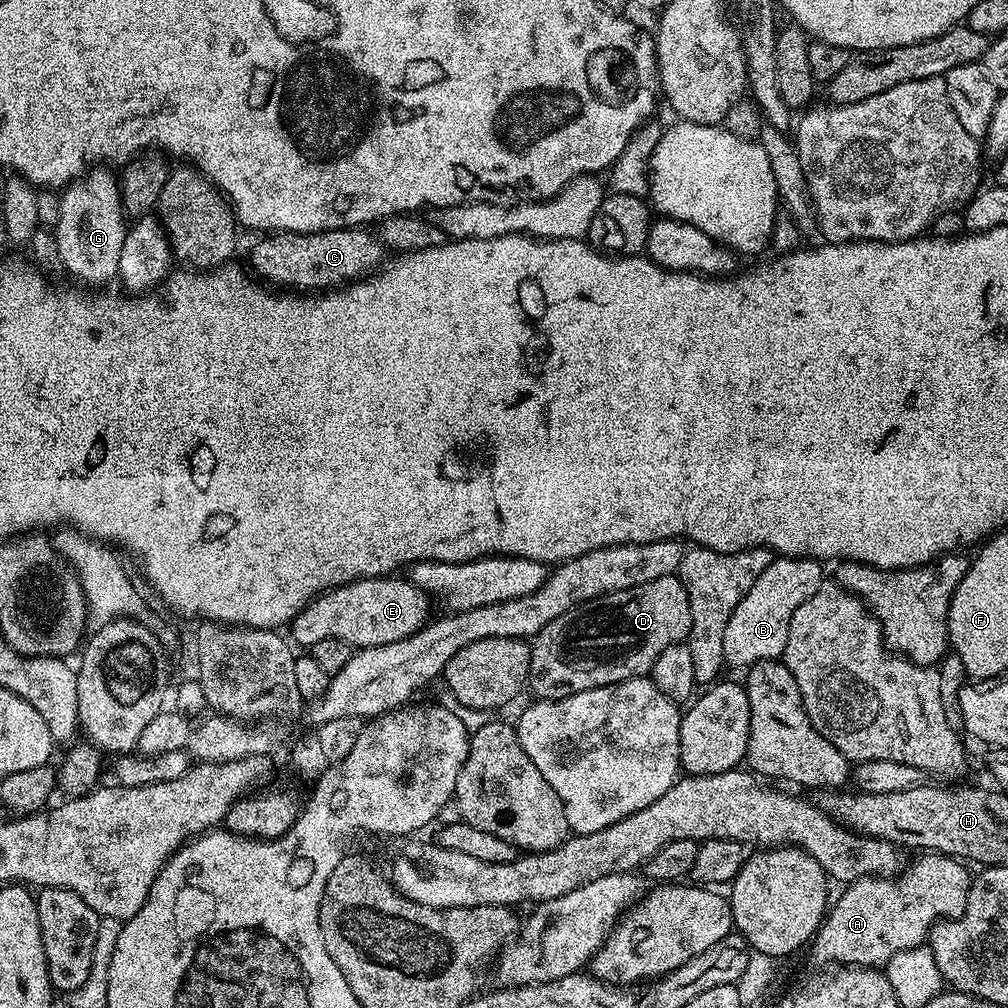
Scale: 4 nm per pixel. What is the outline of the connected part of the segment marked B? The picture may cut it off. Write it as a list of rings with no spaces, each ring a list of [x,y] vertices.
[[[780,556],[758,574],[758,582],[746,590],[742,602],[734,606],[730,622],[726,622],[726,635],[722,638],[724,663],[729,669],[747,670],[763,660],[779,661],[786,650],[786,634],[790,634],[790,618],[794,610],[806,602],[825,583],[825,565],[807,556]]]

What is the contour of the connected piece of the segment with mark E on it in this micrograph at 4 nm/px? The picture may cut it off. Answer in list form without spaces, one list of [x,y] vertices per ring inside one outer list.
[[[377,578],[375,580],[355,580],[340,588],[330,588],[320,596],[315,596],[301,612],[293,618],[291,639],[297,645],[311,646],[323,640],[341,640],[353,650],[386,646],[402,638],[410,638],[429,623],[427,592],[417,588],[411,579]]]

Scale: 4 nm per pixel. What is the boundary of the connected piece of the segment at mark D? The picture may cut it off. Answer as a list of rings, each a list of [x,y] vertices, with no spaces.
[[[673,574],[670,576],[656,578],[652,582],[645,582],[641,585],[636,585],[632,589],[618,590],[617,593],[606,593],[604,596],[594,598],[590,602],[580,604],[576,608],[571,608],[566,614],[562,614],[558,618],[554,618],[554,622],[550,622],[546,626],[542,626],[542,630],[531,641],[530,647],[530,670],[528,671],[527,687],[532,688],[533,697],[542,700],[561,700],[567,696],[573,696],[579,692],[586,690],[594,690],[602,686],[610,686],[617,684],[623,680],[639,680],[647,677],[652,671],[654,662],[658,658],[658,654],[662,654],[662,650],[666,650],[666,646],[671,644],[679,644],[687,641],[690,634],[690,598],[686,598],[686,590],[682,586],[679,575]]]

